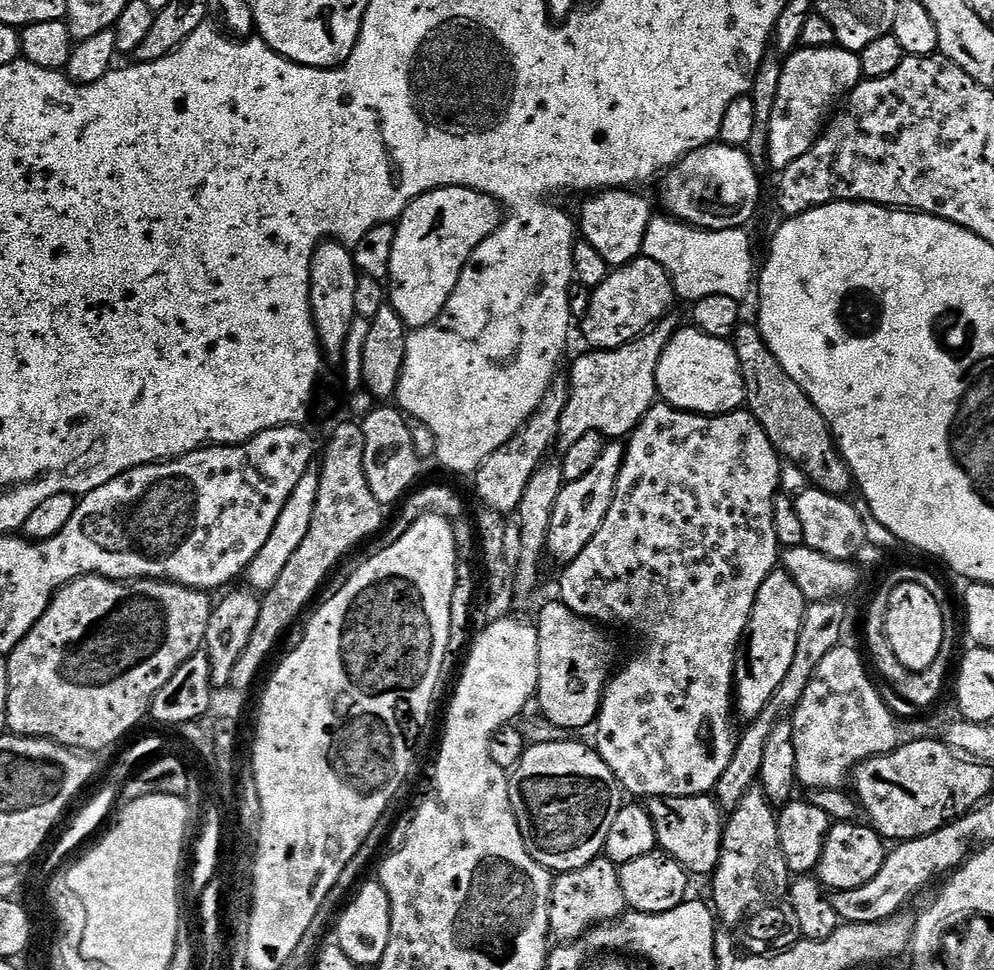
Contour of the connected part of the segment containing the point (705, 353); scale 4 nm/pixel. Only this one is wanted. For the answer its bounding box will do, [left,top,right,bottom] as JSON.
[656,326,746,416]

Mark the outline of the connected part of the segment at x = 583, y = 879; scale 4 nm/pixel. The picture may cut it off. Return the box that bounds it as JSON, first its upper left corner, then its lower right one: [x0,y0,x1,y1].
[548,854,624,942]

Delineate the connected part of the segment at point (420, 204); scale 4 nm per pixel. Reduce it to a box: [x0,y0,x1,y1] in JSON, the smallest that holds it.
[386,188,502,330]

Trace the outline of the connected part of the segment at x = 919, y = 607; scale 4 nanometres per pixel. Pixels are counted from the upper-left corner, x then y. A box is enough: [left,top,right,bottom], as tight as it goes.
[884,584,946,673]

